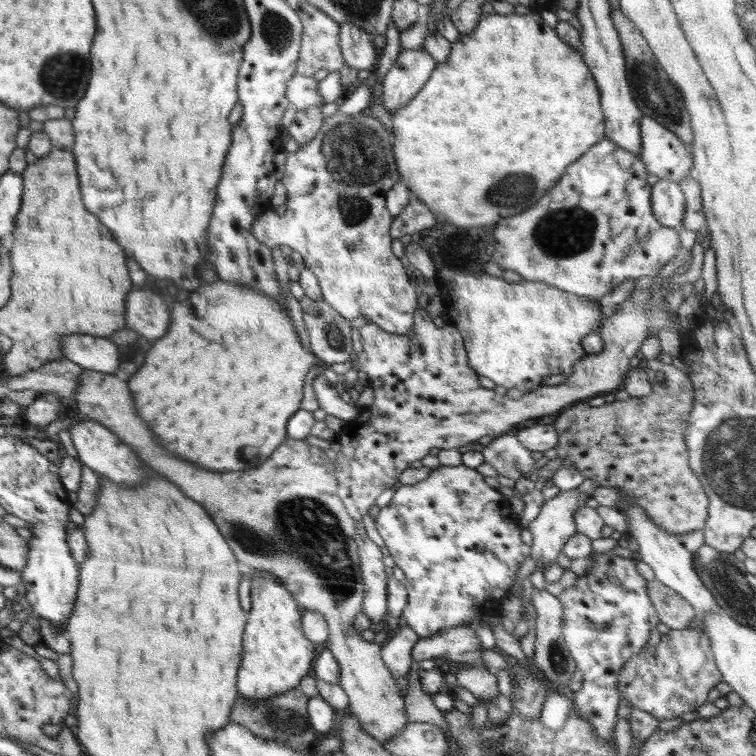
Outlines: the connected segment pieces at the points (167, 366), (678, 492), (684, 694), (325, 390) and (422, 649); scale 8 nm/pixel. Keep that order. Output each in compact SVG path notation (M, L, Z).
M219 279L217 282L218 284L200 286L198 290L186 293L188 294L188 300L186 300L186 294L180 297L184 298L184 302L174 304L172 310L170 310L170 328L168 328L168 334L164 338L160 337L160 340L150 348L148 358L144 360L146 366L142 366L140 372L136 376L132 376L127 383L129 384L128 389L132 390L132 394L134 394L134 400L136 400L136 406L138 406L138 414L142 414L142 418L146 422L150 422L150 428L154 430L154 434L160 436L166 442L164 444L166 450L176 452L182 458L186 458L186 460L190 460L194 464L200 464L200 466L204 466L208 470L216 470L218 472L245 471L262 465L274 450L287 439L286 427L290 417L297 410L301 409L302 388L310 367L321 365L322 368L327 367L342 376L347 371L353 369L353 364L352 361L332 365L321 364L321 361L312 352L302 347L300 337L296 333L296 328L291 317L282 309L282 305L276 299L264 295L262 291L250 289L246 285L235 285L228 281L222 281L222 279Z
M664 364L660 373L665 375L663 384L645 397L631 396L627 400L615 400L598 407L583 401L564 409L553 422L558 431L555 449L561 459L573 462L585 478L598 481L600 487L618 487L622 495L630 495L658 527L668 533L684 535L704 528L709 506L705 489L689 466L688 448L684 442L686 419L692 411L695 392L689 375L673 365Z
M691 625L683 630L671 629L659 644L647 644L636 656L626 660L616 687L633 708L644 710L661 721L678 718L707 703L710 690L721 680L706 634Z
M318 374L314 379L314 398L318 400L319 408L325 410L327 414L332 414L336 418L351 422L360 413L359 407L355 404L348 404L340 398L334 385L330 385L323 374Z
M456 626L454 629L443 631L440 635L431 638L419 639L412 647L412 658L416 661L428 660L434 657L443 657L448 660L462 663L463 665L476 665L476 667L486 667L482 664L482 650L484 648L478 640L474 630L468 626Z

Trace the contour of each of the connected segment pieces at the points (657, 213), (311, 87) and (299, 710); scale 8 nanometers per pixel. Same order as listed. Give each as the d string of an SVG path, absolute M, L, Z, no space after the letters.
M660 179L651 186L651 208L656 220L671 229L682 227L686 213L686 199L676 181Z
M296 73L290 80L286 90L286 98L289 105L297 111L317 107L323 109L325 106L322 96L318 92L319 80L314 77L304 77Z
M298 688L258 702L251 702L242 694L238 694L228 720L230 720L230 723L244 726L244 728L250 730L256 738L272 740L278 742L278 744L282 744L282 746L290 746L293 751L305 751L309 750L312 742L320 738L320 735L312 728L310 718L308 718L308 700L309 698L303 693L300 693Z

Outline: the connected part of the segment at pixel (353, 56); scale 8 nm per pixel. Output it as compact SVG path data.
M344 23L340 25L339 45L340 53L344 57L344 64L358 70L372 70L378 62L373 36L366 30Z

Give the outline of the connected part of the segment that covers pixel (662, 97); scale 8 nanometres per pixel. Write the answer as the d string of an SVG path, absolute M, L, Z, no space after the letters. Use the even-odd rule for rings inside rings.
M618 8L612 9L610 16L612 21L614 21L614 27L618 29L618 37L620 37L622 49L624 49L626 77L628 78L628 86L630 86L636 107L643 113L643 117L650 118L670 130L670 132L674 132L673 134L682 143L685 143L685 146L691 152L693 130L680 90L666 75L655 54L650 50L646 39L642 36L640 30L634 26L634 23Z

